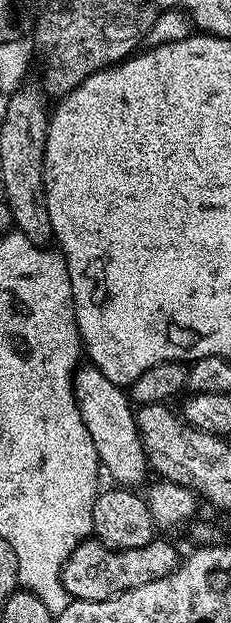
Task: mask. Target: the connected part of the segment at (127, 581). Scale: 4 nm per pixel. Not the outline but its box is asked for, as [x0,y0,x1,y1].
[63,537,181,601]

